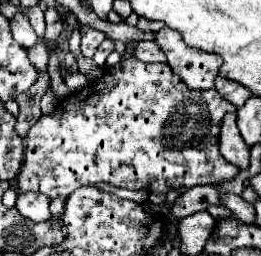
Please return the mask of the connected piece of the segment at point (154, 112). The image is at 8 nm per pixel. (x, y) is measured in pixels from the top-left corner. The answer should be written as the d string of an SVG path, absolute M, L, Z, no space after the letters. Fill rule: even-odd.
M134 57L116 67L102 65L100 69L100 79L92 79L82 91L60 99L54 113L42 115L30 127L24 161L16 177L18 191L36 191L50 199L66 199L78 187L110 183L146 193L168 193L170 189L190 189L236 177L238 169L228 165L218 151L220 123L226 113L238 109L234 103L224 99L216 89L190 91L170 67L162 63L142 63Z

